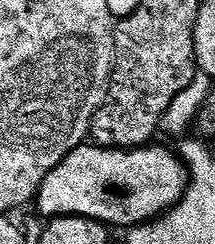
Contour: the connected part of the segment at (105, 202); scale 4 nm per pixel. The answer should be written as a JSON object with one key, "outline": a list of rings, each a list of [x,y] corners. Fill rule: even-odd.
{"outline":[[[83,143],[44,179],[36,206],[46,219],[87,217],[107,227],[145,225],[167,213],[186,192],[188,174],[173,148],[151,143],[140,149],[104,149]]]}

